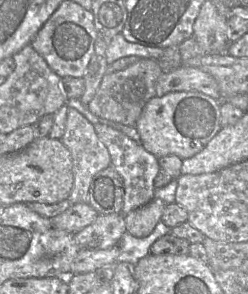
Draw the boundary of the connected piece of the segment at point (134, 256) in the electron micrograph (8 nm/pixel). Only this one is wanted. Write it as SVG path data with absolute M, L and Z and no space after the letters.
M158 222L153 232L144 238L136 238L131 234L123 234L118 246L120 253L117 262L128 262L135 265L140 259L150 254L152 244L162 236L169 233L169 228L162 222Z

